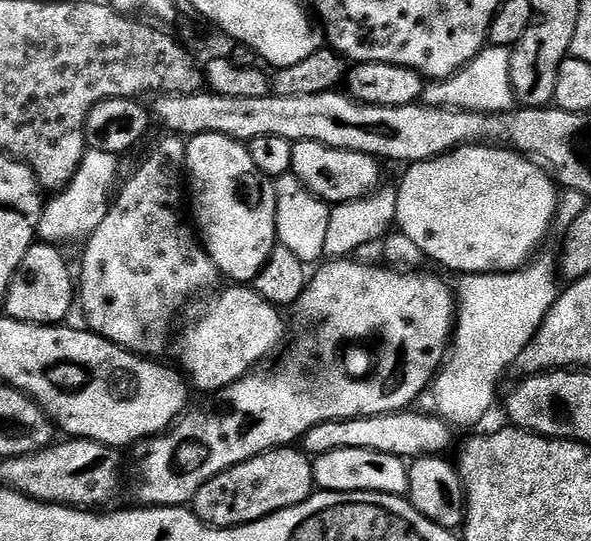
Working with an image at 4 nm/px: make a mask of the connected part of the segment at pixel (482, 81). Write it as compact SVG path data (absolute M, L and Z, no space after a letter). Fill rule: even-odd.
M486 46L482 52L474 57L463 69L446 81L432 82L424 86L422 102L429 106L439 108L452 108L471 110L474 113L507 113L516 106L515 93L512 91L511 76L511 54L506 46Z

